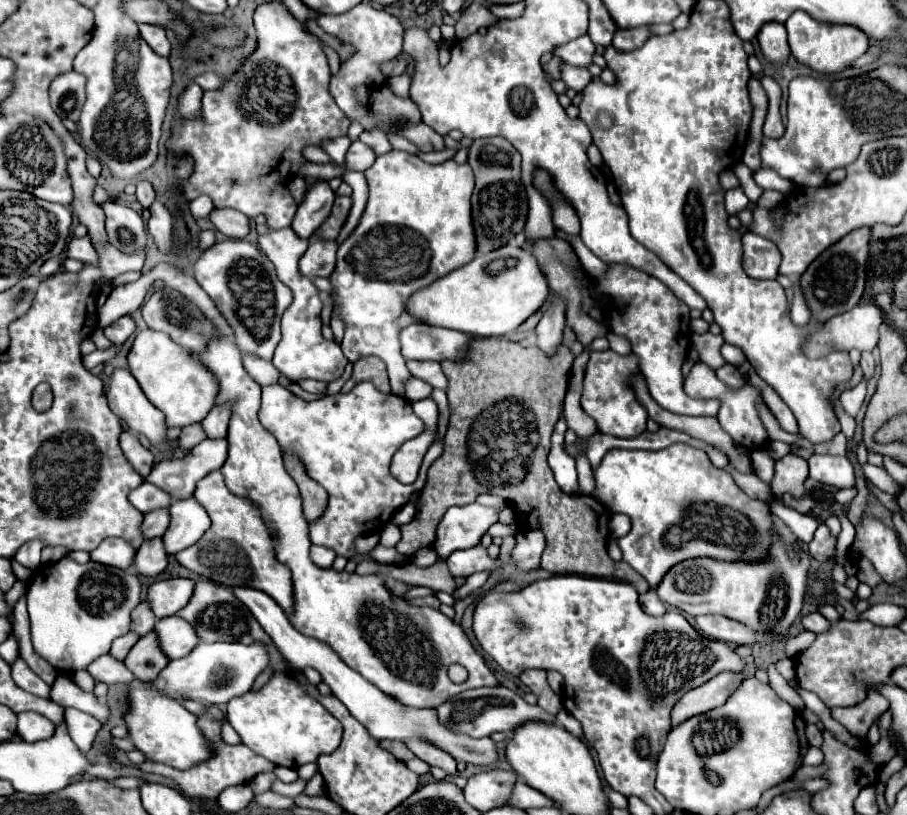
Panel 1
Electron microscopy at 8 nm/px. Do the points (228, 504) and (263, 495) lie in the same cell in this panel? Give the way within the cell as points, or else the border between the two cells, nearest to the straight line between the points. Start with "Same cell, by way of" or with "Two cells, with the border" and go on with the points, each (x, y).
Two cells, with the border (220, 470), (227, 489), (233, 495), (254, 501), (259, 506), (266, 524), (270, 527)

